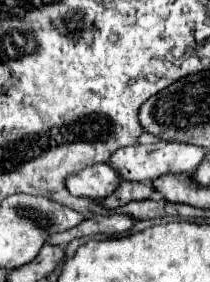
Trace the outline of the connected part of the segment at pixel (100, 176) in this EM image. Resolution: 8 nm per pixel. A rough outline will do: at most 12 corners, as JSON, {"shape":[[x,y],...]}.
{"shape":[[108,164],[66,178],[72,196],[102,200],[120,184]]}

